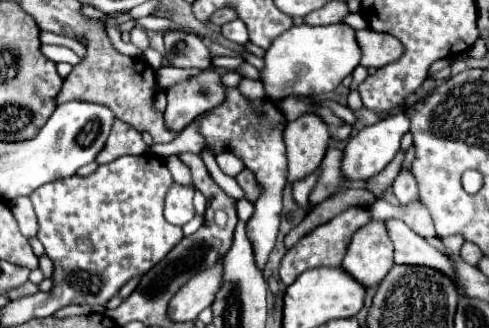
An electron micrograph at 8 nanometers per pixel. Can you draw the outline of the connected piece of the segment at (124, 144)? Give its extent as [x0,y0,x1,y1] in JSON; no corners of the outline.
[97,119,149,163]

